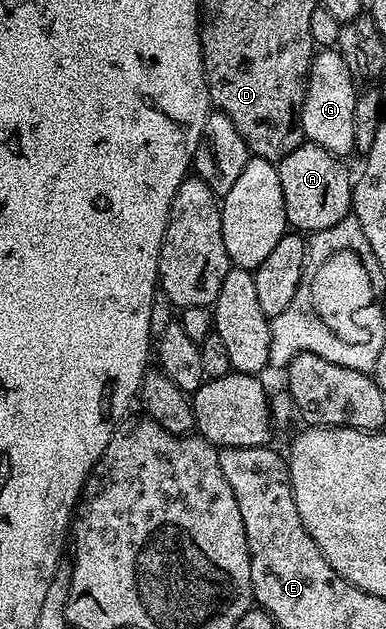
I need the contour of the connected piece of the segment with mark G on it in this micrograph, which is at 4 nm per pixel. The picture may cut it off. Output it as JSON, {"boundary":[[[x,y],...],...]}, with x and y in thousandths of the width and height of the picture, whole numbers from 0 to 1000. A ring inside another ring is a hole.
{"boundary":[[[826,79],[795,119],[795,148],[775,176],[775,202],[803,227],[852,238],[863,246],[899,251],[920,242],[915,169],[925,157],[925,127],[909,119],[886,86],[873,79]]]}

